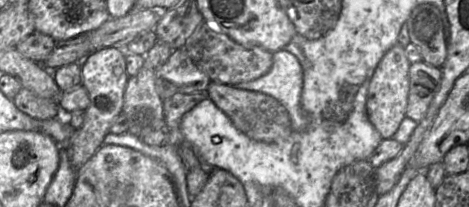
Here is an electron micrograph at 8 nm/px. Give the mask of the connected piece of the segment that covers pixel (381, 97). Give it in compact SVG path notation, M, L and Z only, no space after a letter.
M397 43L382 57L370 80L366 99L366 112L370 122L383 139L392 138L406 116L410 64L405 48Z

